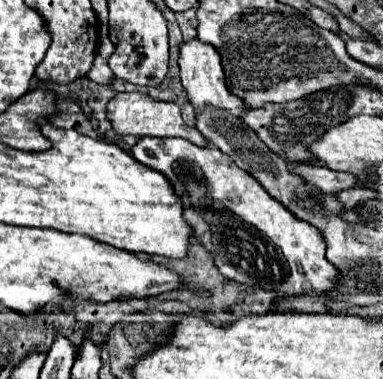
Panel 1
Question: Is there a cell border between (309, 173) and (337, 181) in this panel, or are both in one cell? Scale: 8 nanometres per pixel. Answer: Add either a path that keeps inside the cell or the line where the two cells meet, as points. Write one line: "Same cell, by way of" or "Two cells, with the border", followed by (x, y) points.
Same cell, by way of (333, 183)

